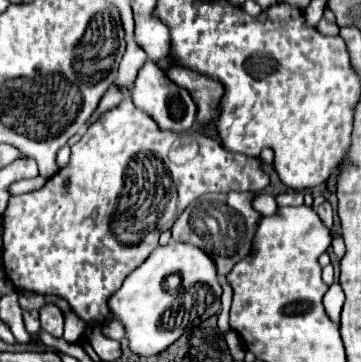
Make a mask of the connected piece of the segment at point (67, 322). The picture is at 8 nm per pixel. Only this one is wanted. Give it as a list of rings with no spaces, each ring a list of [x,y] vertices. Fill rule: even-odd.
[[[50,297],[50,299],[52,299],[50,303],[52,303],[52,305],[58,305],[60,311],[62,311],[62,315],[64,315],[64,339],[66,339],[68,343],[78,341],[78,339],[82,337],[84,329],[86,329],[84,321],[80,321],[80,319],[72,313],[72,309],[68,309],[68,303],[66,303],[66,301],[60,301],[60,297]]]

